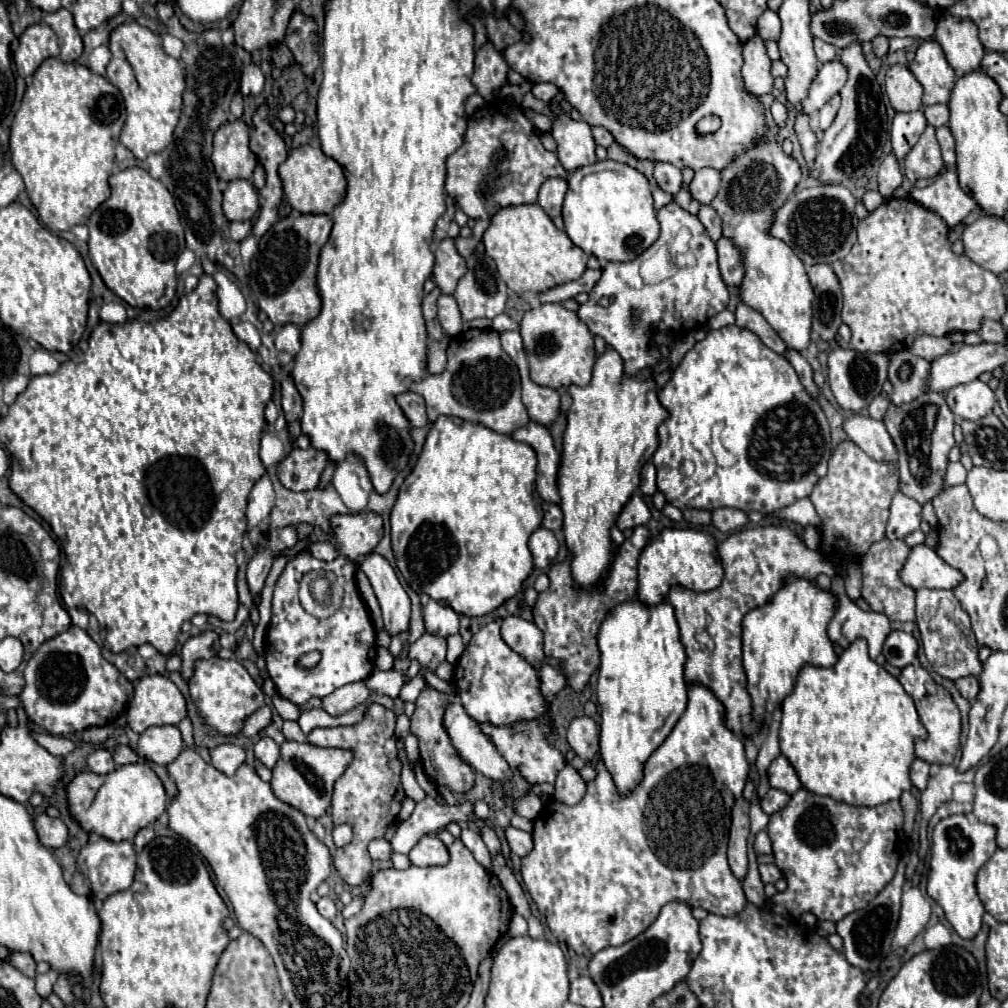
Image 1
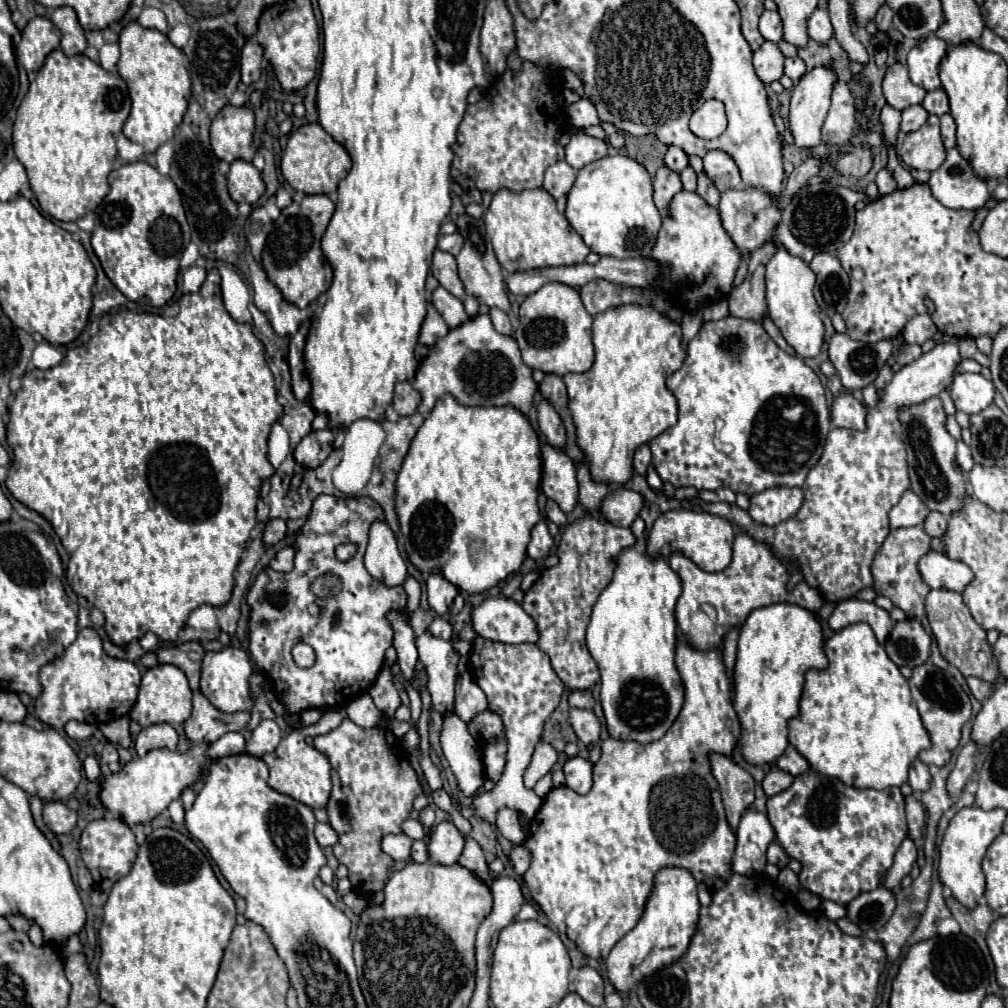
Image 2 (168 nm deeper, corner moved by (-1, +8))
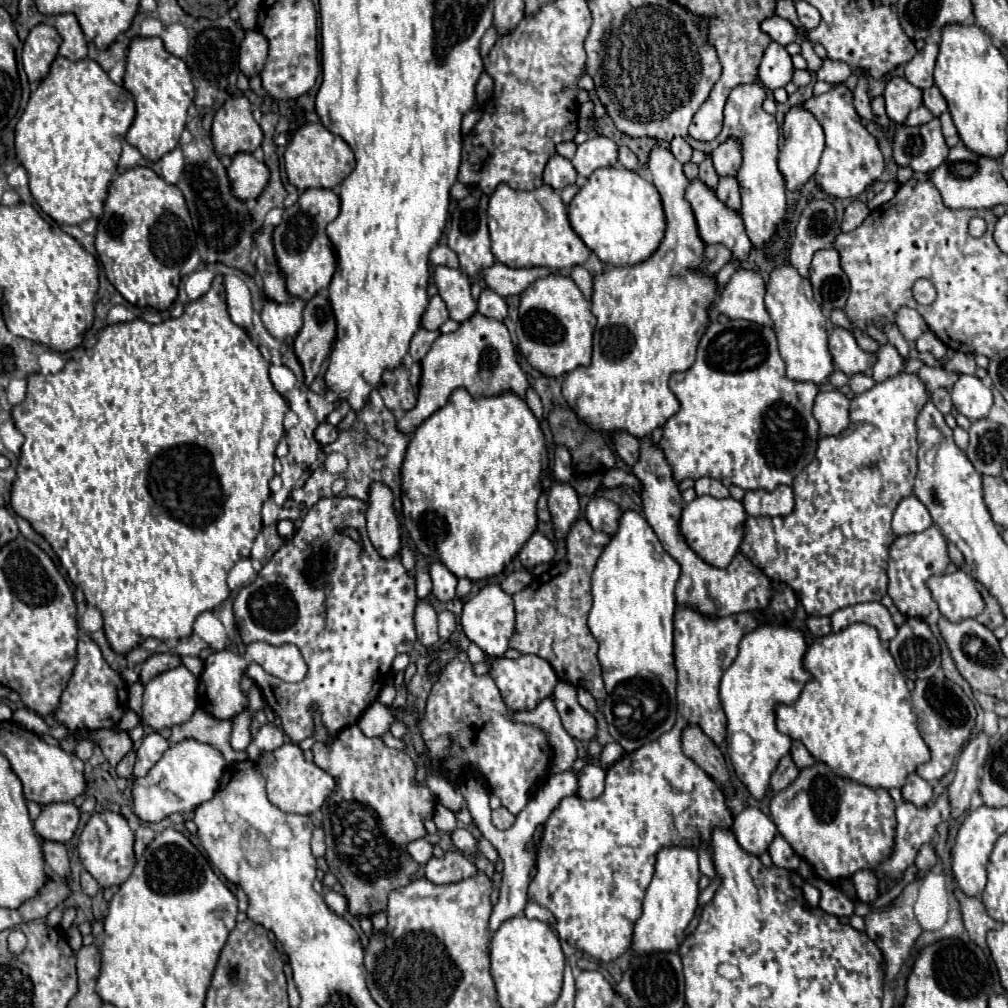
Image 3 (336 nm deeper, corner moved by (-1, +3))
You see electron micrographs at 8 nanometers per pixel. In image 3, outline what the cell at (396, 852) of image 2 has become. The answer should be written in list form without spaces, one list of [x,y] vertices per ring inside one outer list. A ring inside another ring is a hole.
[[[420,838],[420,840],[414,840],[412,844],[408,844],[408,852],[420,866],[424,866],[432,858],[434,844],[430,844],[426,838]]]

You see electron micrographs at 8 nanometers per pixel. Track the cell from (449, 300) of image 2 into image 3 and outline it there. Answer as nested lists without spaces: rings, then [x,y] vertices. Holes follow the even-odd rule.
[[[436,294],[436,296],[430,298],[430,302],[428,302],[428,306],[426,306],[426,312],[422,314],[422,328],[438,330],[446,320],[448,320],[446,304],[444,304],[442,298]]]

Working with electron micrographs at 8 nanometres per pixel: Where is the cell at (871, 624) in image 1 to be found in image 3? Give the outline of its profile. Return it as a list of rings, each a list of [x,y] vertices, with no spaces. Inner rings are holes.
[[[864,602],[864,604],[840,608],[830,616],[830,620],[832,620],[834,632],[840,632],[842,628],[846,628],[850,624],[864,622],[864,624],[870,624],[878,630],[880,640],[884,644],[888,644],[888,640],[896,636],[896,624],[892,622],[890,612],[880,602]]]

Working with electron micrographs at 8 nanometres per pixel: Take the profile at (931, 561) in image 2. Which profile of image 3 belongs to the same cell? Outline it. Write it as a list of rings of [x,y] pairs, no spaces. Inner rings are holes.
[[[964,570],[932,576],[928,580],[928,586],[942,616],[950,622],[976,618],[984,610],[984,600],[976,588],[976,580]]]

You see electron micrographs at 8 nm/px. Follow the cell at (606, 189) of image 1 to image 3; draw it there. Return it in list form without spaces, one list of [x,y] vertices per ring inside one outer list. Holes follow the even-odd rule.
[[[620,166],[598,168],[570,202],[568,218],[574,232],[608,266],[634,266],[648,260],[666,230],[666,216],[654,184]]]

